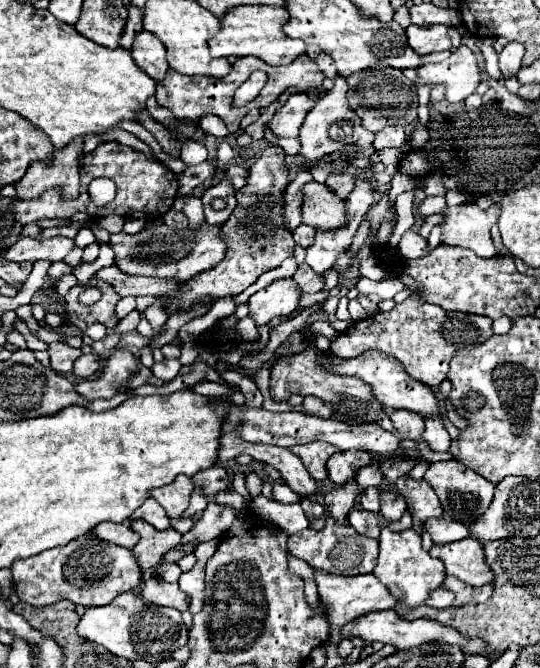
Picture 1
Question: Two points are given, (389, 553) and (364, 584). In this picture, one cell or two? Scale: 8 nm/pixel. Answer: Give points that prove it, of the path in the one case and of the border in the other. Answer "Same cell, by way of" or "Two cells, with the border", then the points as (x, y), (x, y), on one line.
Two cells, with the border (372, 573), (375, 579), (380, 580), (388, 589), (388, 592), (395, 598), (396, 606)

